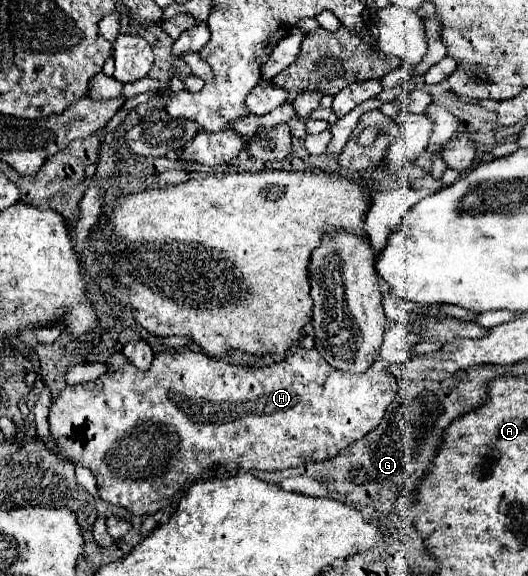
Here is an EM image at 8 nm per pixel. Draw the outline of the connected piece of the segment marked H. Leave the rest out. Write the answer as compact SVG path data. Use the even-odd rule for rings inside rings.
M432 317L422 319L408 336L407 328L409 326L405 326L405 324L391 326L385 332L383 346L381 346L381 352L379 352L377 360L373 362L373 366L369 366L367 372L361 372L361 374L345 374L345 372L333 368L331 364L327 364L319 356L317 350L295 350L283 362L277 362L277 364L271 364L271 366L259 366L259 368L257 366L253 366L253 368L249 368L249 366L235 366L235 364L229 364L225 360L211 358L211 356L207 356L203 352L193 352L193 350L187 350L187 352L157 352L155 358L153 358L151 368L145 370L145 372L135 368L133 364L129 364L125 360L125 356L121 352L117 352L113 358L107 360L107 364L113 366L113 372L109 372L109 374L105 374L105 376L101 376L101 378L97 378L93 382L87 382L87 384L65 386L59 392L57 400L53 400L53 404L51 404L49 418L47 418L49 434L51 434L51 438L57 444L57 456L61 460L69 460L69 462L79 464L83 468L89 468L93 472L93 476L97 478L99 496L105 502L123 506L123 508L127 508L135 516L155 514L157 510L169 506L175 494L185 492L185 488L189 484L193 484L195 478L209 480L209 478L217 478L219 474L227 474L227 472L235 472L235 470L251 470L251 468L265 470L265 472L277 472L277 470L285 470L285 468L295 468L295 466L305 464L305 462L323 462L323 460L333 458L339 450L343 450L351 442L361 440L369 430L379 426L379 422L381 422L381 418L385 414L385 408L389 406L389 402L397 394L397 380L391 374L387 374L387 366L391 366L395 362L409 360L412 357L413 346L423 342L423 340L445 344L445 342L448 343L457 340L457 338L481 338L485 334L485 328L481 328L479 324L475 324L475 322L459 322L459 320L453 320L453 318L447 318L447 320L436 320Z

